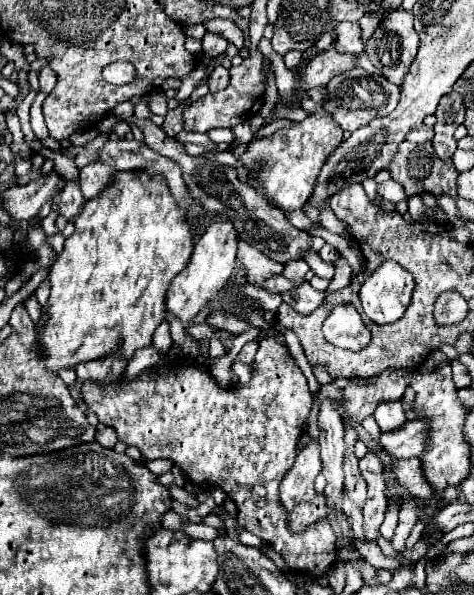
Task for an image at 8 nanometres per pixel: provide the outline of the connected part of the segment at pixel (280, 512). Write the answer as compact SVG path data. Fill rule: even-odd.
M273 334L265 336L265 338L259 342L259 352L257 352L257 356L255 356L255 360L253 360L251 374L253 374L253 378L251 378L251 382L247 384L247 390L243 390L243 394L239 394L237 390L221 388L211 374L203 372L199 366L193 366L191 362L181 362L181 364L171 366L169 374L167 374L167 376L161 376L161 378L151 378L151 380L149 380L147 372L143 372L143 374L141 374L137 380L133 380L131 384L127 384L125 380L123 380L123 384L117 382L117 384L115 384L115 390L113 390L111 386L105 388L105 386L99 386L99 384L95 384L95 382L85 382L85 384L83 384L83 382L79 382L79 380L77 380L71 388L73 388L73 390L79 390L79 392L83 394L85 404L97 414L97 418L99 418L101 424L115 428L119 440L125 442L127 446L129 446L129 444L137 446L147 460L167 458L167 460L175 462L175 464L187 474L187 478L189 478L193 484L203 484L203 482L205 482L207 486L219 486L219 488L223 488L223 490L229 494L229 498L235 502L235 506L237 506L237 522L239 522L239 526L245 528L245 530L249 530L251 534L259 536L261 540L265 540L277 554L283 556L283 560L287 562L287 566L289 566L291 570L295 570L295 572L311 572L313 576L323 576L323 574L329 570L329 566L337 560L337 554L335 554L335 552L337 552L337 550L335 550L335 534L333 534L327 518L313 522L313 524L307 526L303 532L293 532L293 530L289 528L289 524L287 524L289 514L287 514L287 510L285 510L285 508L281 506L281 502L279 502L279 484L281 484L283 476L285 476L285 474L293 468L293 464L295 464L297 442L299 442L299 438L301 438L301 434L303 434L303 424L307 422L309 412L311 412L311 404L313 404L313 396L311 396L309 386L307 386L307 378L305 378L303 372L299 370L297 362L295 362L293 356L289 354L289 350L287 350L283 344L279 344L279 340L277 340Z

